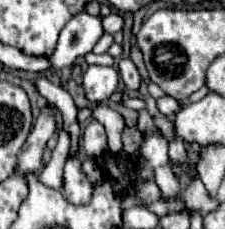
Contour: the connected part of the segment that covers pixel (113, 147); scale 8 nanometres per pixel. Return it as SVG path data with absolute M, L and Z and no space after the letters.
M96 105L92 116L104 125L108 138L108 151L114 155L122 154L122 132L125 127L124 118L107 105Z

